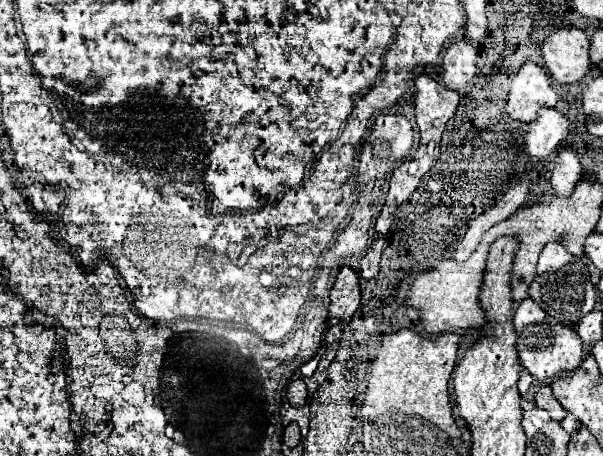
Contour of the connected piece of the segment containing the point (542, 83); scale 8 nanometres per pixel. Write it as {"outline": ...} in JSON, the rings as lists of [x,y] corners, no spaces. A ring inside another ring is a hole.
{"outline":[[[526,63],[520,67],[516,77],[512,79],[508,99],[506,99],[506,111],[512,119],[530,123],[538,117],[538,109],[542,107],[556,107],[558,95],[550,85],[550,73],[548,69]]]}

